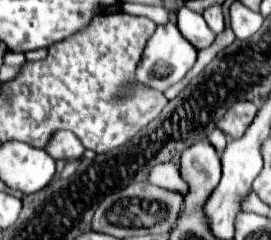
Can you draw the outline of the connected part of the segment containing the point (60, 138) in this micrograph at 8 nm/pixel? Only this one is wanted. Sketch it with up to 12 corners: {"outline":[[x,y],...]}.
{"outline":[[67,131],[53,135],[45,151],[53,159],[77,161],[81,141]]}

